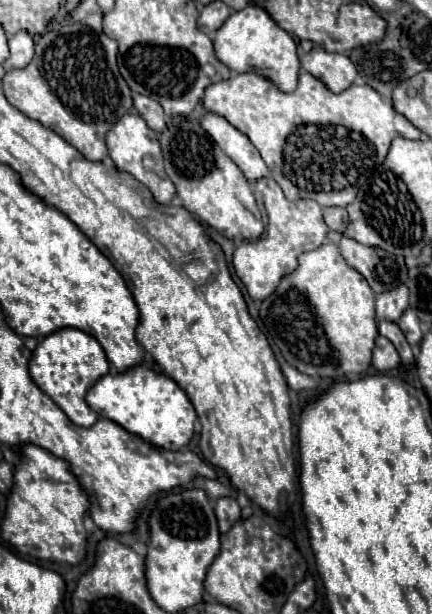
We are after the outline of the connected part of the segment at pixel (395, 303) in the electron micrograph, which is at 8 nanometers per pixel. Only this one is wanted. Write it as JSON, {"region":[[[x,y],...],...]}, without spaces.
{"region":[[[399,286],[399,288],[391,290],[391,292],[377,294],[377,304],[375,304],[377,322],[381,322],[381,320],[399,322],[399,318],[403,316],[403,312],[409,308],[407,300],[409,300],[407,286]]]}

